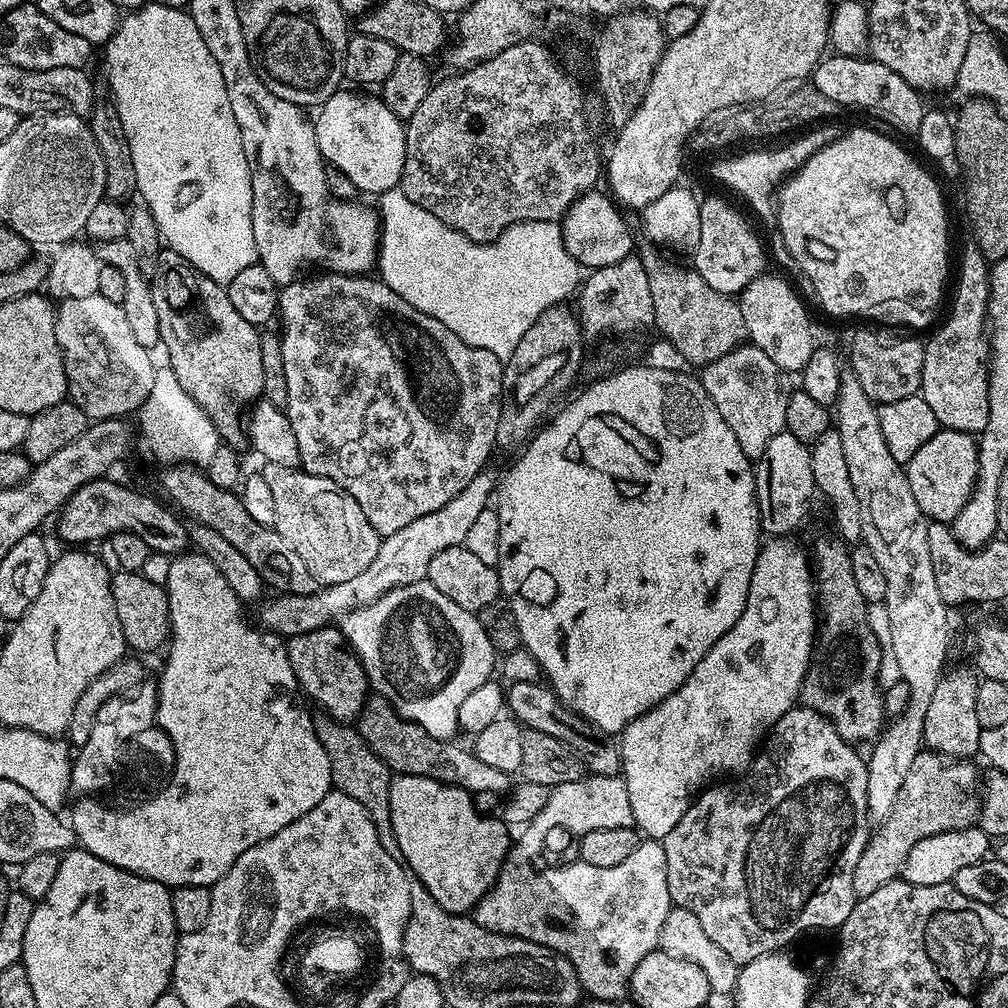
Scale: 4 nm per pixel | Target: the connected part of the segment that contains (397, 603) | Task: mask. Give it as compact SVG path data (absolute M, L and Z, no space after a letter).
M419 580L410 586L402 586L390 590L386 594L382 594L382 598L378 598L369 604L363 604L361 608L355 608L353 612L348 612L339 621L338 627L344 633L344 639L347 640L349 648L355 652L356 657L360 659L360 664L364 667L364 673L368 676L368 683L379 695L386 697L394 706L394 710L398 710L398 714L404 720L414 722L418 726L422 726L422 730L426 730L426 734L430 734L434 738L448 742L453 739L452 736L458 732L460 728L458 712L462 702L465 701L474 690L478 689L484 683L493 679L494 673L498 668L498 653L496 648L490 642L490 638L486 638L486 630L482 630L482 622L479 615L468 609L458 606L457 602L451 600L446 594L442 594L437 586L426 580Z

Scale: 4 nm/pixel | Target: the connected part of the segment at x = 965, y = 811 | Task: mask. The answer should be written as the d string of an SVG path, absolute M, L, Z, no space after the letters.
M921 750L914 758L906 779L902 781L902 790L898 790L894 810L890 810L888 817L877 827L880 829L877 832L875 829L869 835L862 858L858 858L858 866L854 866L852 885L857 898L874 894L874 890L886 886L886 882L897 879L903 873L910 850L914 850L922 838L973 827L980 819L981 799L982 776L979 771L976 773L972 762Z

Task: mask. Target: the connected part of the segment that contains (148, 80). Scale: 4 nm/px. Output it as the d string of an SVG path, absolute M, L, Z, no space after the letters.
M155 2L129 11L103 52L108 84L112 87L110 95L130 142L136 192L144 195L143 207L154 214L154 222L158 222L167 247L182 254L197 272L227 286L246 266L257 263L257 259L252 221L252 166L242 146L238 122L234 122L230 98L226 98L226 82L222 82L218 60L206 50L195 20L185 9L158 6Z

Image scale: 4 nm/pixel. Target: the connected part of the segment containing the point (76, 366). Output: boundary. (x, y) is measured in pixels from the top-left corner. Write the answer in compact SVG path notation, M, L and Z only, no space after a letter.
M97 292L90 294L90 298L59 301L56 308L56 337L68 379L67 395L72 403L88 415L89 421L109 420L115 416L128 418L139 413L142 402L146 402L146 394L150 394L150 389L154 386L157 365L152 364L153 353L135 340L123 304L109 302Z

